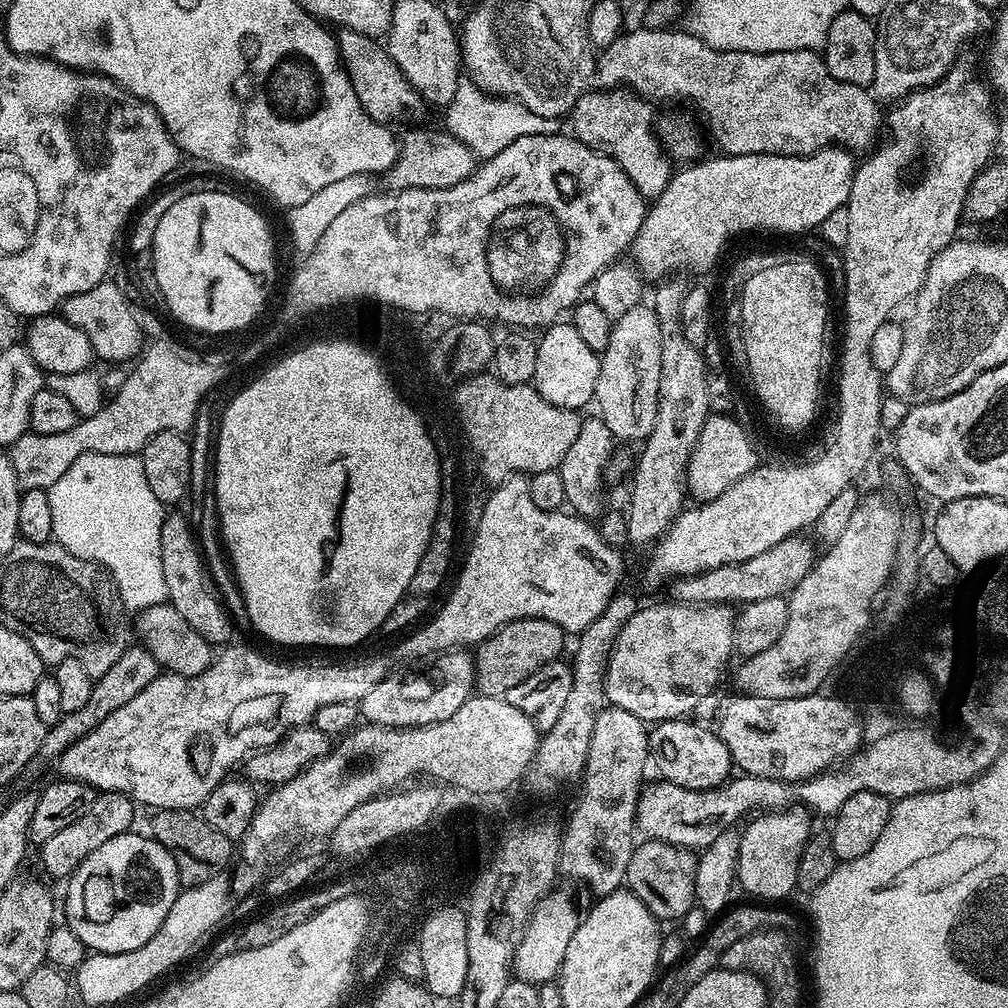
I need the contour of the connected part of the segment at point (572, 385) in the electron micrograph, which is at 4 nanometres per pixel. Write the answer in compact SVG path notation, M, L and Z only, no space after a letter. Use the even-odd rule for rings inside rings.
M557 322L545 329L539 337L537 361L531 383L538 394L559 408L583 409L583 404L593 403L598 374L600 373L600 356L574 330L571 322Z

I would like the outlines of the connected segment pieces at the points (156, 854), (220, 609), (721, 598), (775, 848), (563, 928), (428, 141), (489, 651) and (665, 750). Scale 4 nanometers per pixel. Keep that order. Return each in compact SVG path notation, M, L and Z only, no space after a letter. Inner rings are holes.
M129 830L110 838L110 842L102 842L94 854L90 854L67 877L68 893L64 896L64 908L62 904L62 916L66 919L67 927L83 942L85 949L92 952L125 952L126 950L138 950L162 926L166 914L170 914L170 906L174 906L176 897L182 891L182 885L176 869L178 861L172 853L151 835L139 836L136 830Z
M168 514L164 517L164 525L162 526L162 578L166 578L167 603L171 604L174 610L178 610L178 614L182 614L182 618L186 618L186 622L190 622L190 630L196 630L208 644L213 646L224 646L231 641L228 639L234 632L232 617L229 616L228 609L217 591L211 574L208 572L205 558L198 547L197 533L194 531L193 525L192 528L188 525L188 520L184 516Z
M803 535L787 536L778 546L770 546L770 550L762 550L754 558L737 564L727 564L700 572L696 576L681 576L673 579L671 599L677 604L726 604L743 606L750 602L758 602L762 598L788 596L796 588L806 574L810 574L812 565L818 559L818 552L812 549L811 539L803 540Z
M799 806L772 810L749 819L748 829L739 833L740 853L736 867L739 887L742 886L750 895L757 896L752 898L760 902L780 902L776 900L790 895L797 887L799 860L814 832L808 819L809 813Z
M553 890L543 900L539 900L536 909L528 917L528 923L524 925L520 945L512 956L511 971L515 979L537 986L555 981L564 961L566 946L570 946L570 938L574 938L574 930L580 921L578 912L576 916L576 904L566 893Z
M420 128L417 132L408 132L402 139L400 144L400 153L394 162L394 166L390 166L388 171L383 173L384 188L401 192L407 188L449 188L450 186L458 186L458 182L468 180L478 166L478 161L473 152L462 142L458 142L458 138L454 138L446 130L440 132L431 132L428 128Z
M542 618L515 620L502 626L493 636L475 645L475 691L482 696L507 697L508 692L514 690L518 682L526 682L526 678L534 674L534 670L542 670L542 666L561 659L564 639L566 633L563 628Z
M692 718L659 721L648 733L648 758L651 767L656 767L655 775L659 779L695 792L706 792L727 785L734 772L732 755L720 741L719 735L713 729L711 732L695 724Z

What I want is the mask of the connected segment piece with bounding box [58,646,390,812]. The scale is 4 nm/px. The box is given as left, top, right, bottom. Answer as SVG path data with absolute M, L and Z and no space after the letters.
M228 646L223 649L224 652L213 659L212 664L202 670L202 674L197 676L174 676L171 674L161 674L142 690L142 694L134 694L126 706L118 706L114 714L110 714L101 724L94 726L92 730L86 733L78 742L69 746L59 758L58 769L60 776L65 780L77 780L78 783L88 784L95 789L97 793L102 792L121 792L123 796L131 796L137 805L145 804L148 810L182 810L190 812L199 809L206 802L206 798L214 791L219 784L229 779L232 767L243 765L249 756L264 751L265 748L273 748L276 743L296 728L303 728L311 725L315 721L318 710L322 706L330 706L330 702L350 702L356 704L362 698L366 698L366 693L374 690L378 682L382 682L384 676L389 675L390 668L387 668L380 660L364 660L361 664L283 664L280 660L271 660L268 656L263 656L260 652L255 652L252 648L232 648Z

